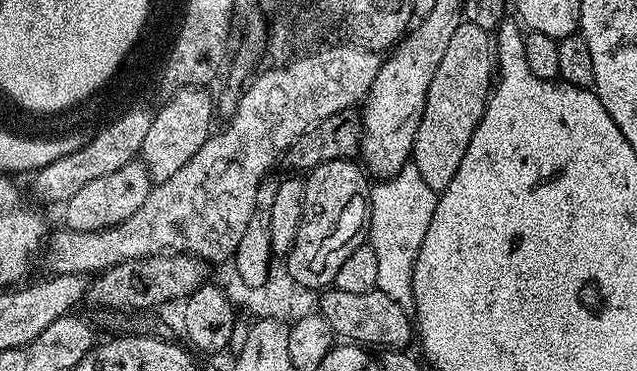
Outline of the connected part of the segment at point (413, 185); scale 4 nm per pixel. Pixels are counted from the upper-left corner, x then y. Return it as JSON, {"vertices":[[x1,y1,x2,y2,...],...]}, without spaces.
{"vertices":[[407,164,390,178,381,179,370,191,370,217,390,218,390,296,408,312,413,311,412,272,420,244,432,224,432,212,438,203,438,194,424,182,420,172]]}

